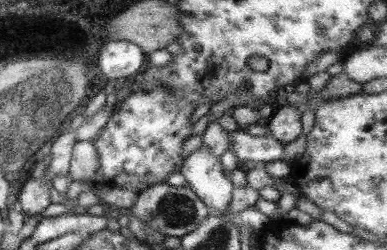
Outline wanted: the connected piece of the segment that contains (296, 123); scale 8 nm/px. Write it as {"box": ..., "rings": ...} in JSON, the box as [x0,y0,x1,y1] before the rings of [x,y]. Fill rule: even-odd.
{"box":[264,106,300,146],"rings":[[[283,106],[274,116],[266,117],[264,123],[269,130],[269,136],[284,146],[300,135],[300,117],[296,108]]]}

